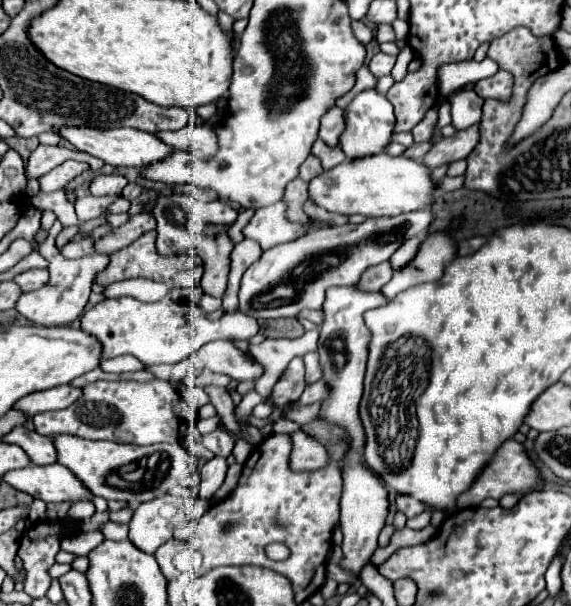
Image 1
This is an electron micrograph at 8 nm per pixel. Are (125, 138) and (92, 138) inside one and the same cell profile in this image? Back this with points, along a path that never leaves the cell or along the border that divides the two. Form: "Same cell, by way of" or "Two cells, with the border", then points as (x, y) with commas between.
Same cell, by way of (118, 134)

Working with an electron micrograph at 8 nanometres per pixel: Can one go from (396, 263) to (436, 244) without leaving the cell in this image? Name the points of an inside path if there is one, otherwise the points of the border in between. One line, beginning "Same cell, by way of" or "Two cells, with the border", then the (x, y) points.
Two cells, with the border (394, 272), (409, 266), (409, 263), (415, 260), (418, 250), (422, 245), (422, 237)

